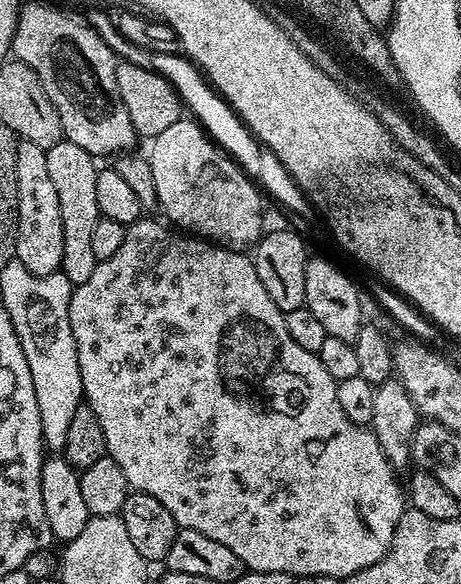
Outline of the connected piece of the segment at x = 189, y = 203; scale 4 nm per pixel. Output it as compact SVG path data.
M196 120L171 123L163 135L152 138L151 145L153 150L148 150L147 156L151 175L155 175L157 203L160 212L165 212L166 222L186 234L238 251L261 237L262 190L210 140Z

